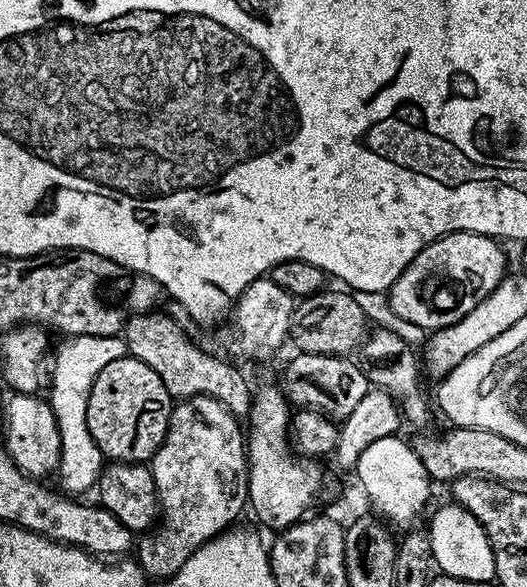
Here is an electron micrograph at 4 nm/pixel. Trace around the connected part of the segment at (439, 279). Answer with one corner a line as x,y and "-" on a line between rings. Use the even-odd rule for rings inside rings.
451,232
430,242
387,289
393,314
416,328
429,330
459,322
504,281
509,271
508,260
496,244
493,237
477,232

